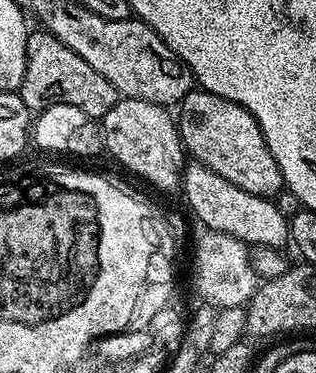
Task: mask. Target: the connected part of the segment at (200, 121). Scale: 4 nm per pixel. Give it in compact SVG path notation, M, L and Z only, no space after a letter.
M203 89L187 91L178 104L178 126L184 150L201 167L218 173L230 185L244 189L246 193L276 197L284 187L284 178L274 161L274 153L262 137L258 121L245 107L234 101L226 101Z

